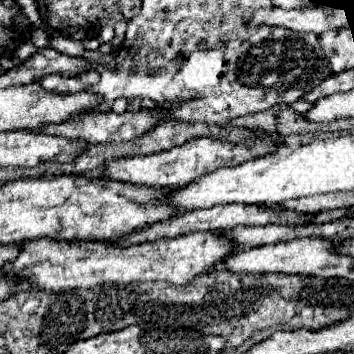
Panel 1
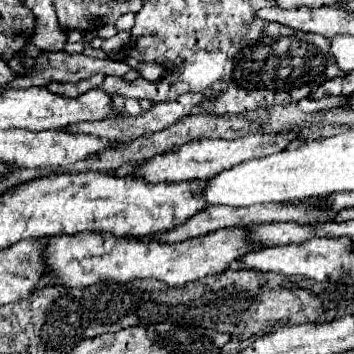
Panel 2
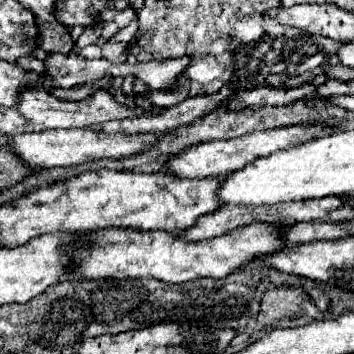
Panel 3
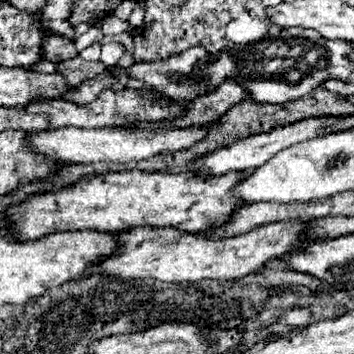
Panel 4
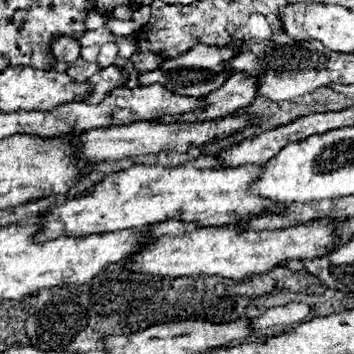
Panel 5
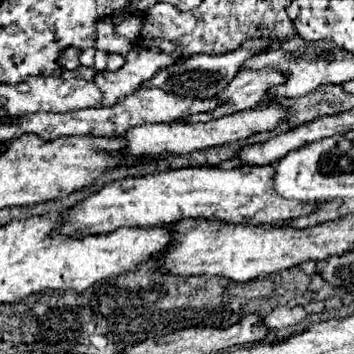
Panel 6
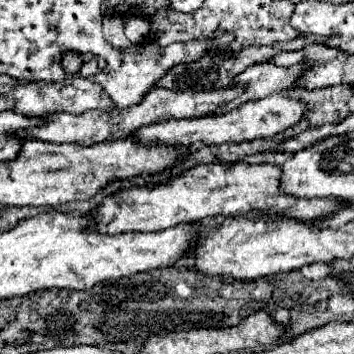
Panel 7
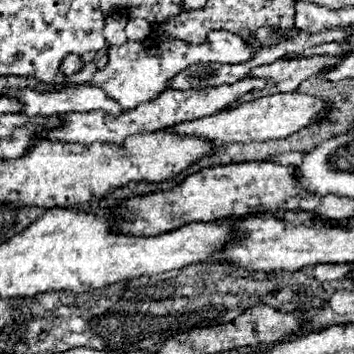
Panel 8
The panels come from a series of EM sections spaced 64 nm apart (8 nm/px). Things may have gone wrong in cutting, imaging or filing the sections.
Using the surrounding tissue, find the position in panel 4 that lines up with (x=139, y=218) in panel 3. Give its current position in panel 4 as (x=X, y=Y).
(x=140, y=221)

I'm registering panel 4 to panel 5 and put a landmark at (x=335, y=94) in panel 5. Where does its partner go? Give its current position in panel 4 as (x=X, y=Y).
(x=338, y=94)

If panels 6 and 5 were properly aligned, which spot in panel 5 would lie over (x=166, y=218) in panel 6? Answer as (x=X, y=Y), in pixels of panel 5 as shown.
(x=167, y=220)

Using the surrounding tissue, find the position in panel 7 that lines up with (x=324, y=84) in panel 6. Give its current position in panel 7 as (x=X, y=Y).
(x=326, y=86)

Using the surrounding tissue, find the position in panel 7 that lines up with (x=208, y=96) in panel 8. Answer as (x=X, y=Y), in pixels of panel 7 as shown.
(x=209, y=95)

